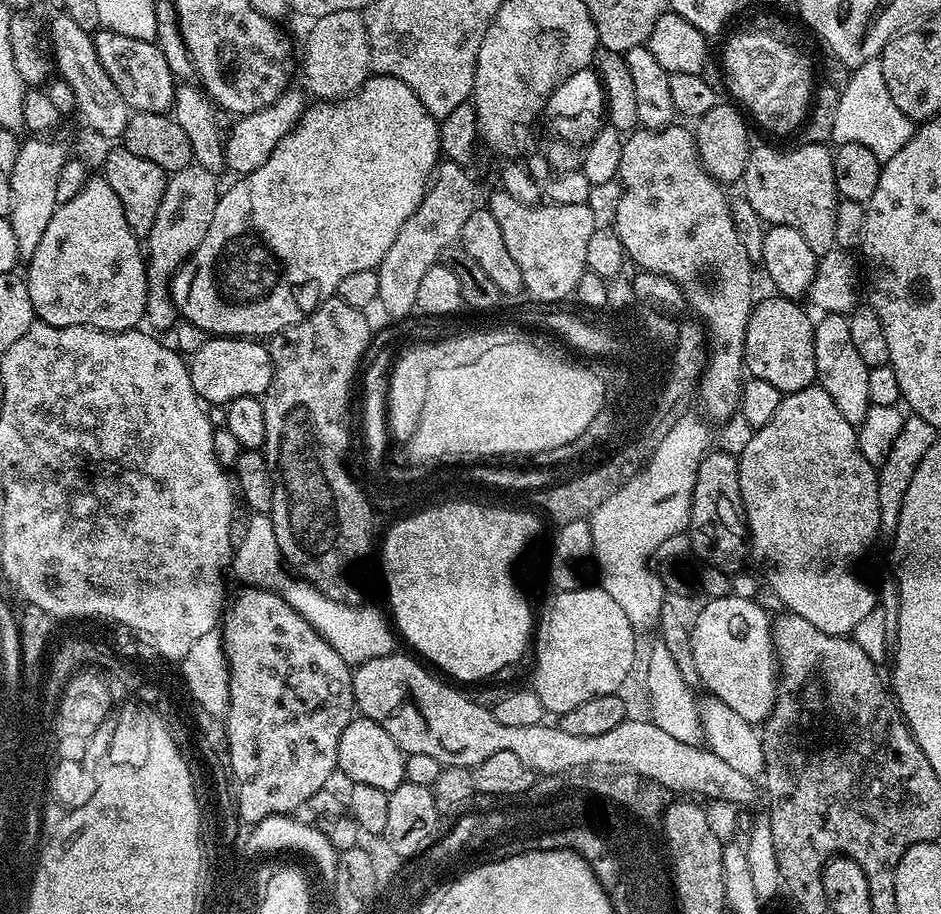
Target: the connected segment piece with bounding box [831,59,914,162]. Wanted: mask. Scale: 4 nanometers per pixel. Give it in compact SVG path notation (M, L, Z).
M879 59L867 60L861 68L851 73L846 86L840 89L838 114L834 117L831 139L836 140L837 145L861 144L883 162L906 146L913 131L913 121L902 114L898 106L894 106L894 98L890 98L890 90L886 90L886 78L882 78Z

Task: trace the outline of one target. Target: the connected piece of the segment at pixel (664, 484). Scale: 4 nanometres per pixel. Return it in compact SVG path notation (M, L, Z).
M688 414L678 420L673 429L647 457L643 468L610 494L600 508L590 516L594 546L600 548L655 548L668 538L685 531L692 491L702 458L713 447L712 436L703 424Z

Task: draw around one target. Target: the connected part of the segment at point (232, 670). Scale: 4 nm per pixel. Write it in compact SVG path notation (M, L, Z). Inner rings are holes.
M251 586L243 589L244 593L236 601L227 605L223 620L223 646L224 657L228 660L228 685L230 686L230 698L228 699L227 725L228 738L230 740L230 766L233 767L233 778L236 783L234 788L234 804L240 810L240 816L245 820L245 825L253 826L264 818L271 815L289 815L295 813L295 808L303 809L307 800L316 791L326 788L328 779L332 772L337 771L336 759L338 758L338 738L342 738L342 730L353 720L356 712L356 699L352 689L353 669L306 622L297 614L284 599L274 592L269 592L267 588L253 588Z

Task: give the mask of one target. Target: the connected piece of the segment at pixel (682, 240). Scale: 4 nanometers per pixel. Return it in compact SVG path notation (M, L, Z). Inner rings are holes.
M669 126L666 128L657 128L655 130L637 130L625 139L622 146L622 162L620 163L620 175L618 184L624 189L620 192L620 201L616 204L616 221L614 227L618 238L622 238L625 257L632 260L637 265L637 269L646 272L657 272L666 278L670 278L680 287L680 295L689 309L696 311L695 319L702 322L702 327L706 333L706 348L710 355L704 365L703 372L700 376L698 387L698 408L705 412L705 417L713 416L717 422L723 422L729 416L737 415L740 406L740 385L746 376L744 366L744 343L746 342L746 326L750 322L750 314L754 307L754 295L752 296L752 260L748 257L748 248L744 245L742 237L736 233L738 228L737 221L733 220L732 212L729 208L729 197L724 196L725 189L720 181L714 179L712 175L702 166L700 155L696 149L696 137L691 131L684 128Z

